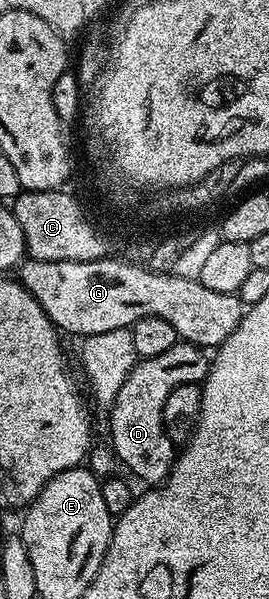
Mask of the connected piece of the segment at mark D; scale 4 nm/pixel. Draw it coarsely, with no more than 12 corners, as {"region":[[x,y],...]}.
{"region":[[204,348],[139,359],[113,401],[109,446],[143,485],[175,464],[163,410],[202,384]]}

